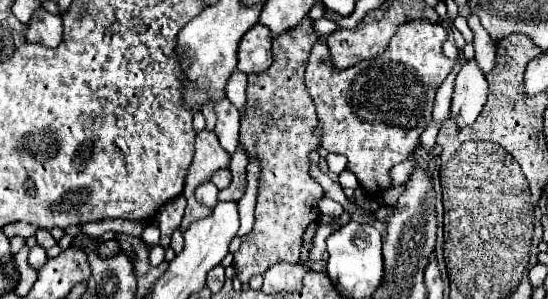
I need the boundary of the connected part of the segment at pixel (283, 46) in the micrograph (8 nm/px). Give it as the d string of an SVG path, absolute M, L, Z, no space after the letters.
M310 17L302 19L292 31L274 37L274 63L264 73L250 73L246 87L246 105L240 127L240 145L248 161L260 161L260 180L254 212L254 229L242 237L240 249L234 253L238 277L248 283L252 275L262 275L270 263L298 263L302 233L310 223L320 221L318 201L324 191L309 173L310 151L320 147L314 135L318 119L314 103L304 87L304 71L308 55L320 35L314 31Z

